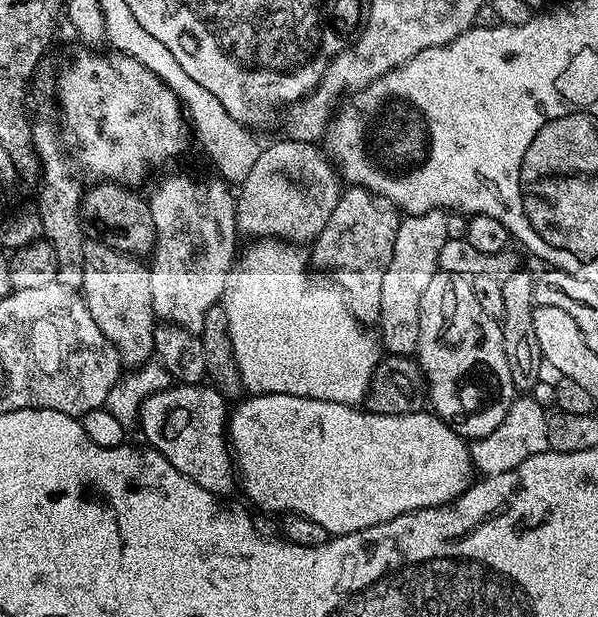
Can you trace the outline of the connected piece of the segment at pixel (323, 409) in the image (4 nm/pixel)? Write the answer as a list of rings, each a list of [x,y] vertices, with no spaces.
[[[274,393],[273,395],[253,394],[251,397],[241,398],[231,408],[227,434],[230,440],[230,450],[234,456],[238,472],[239,486],[248,490],[248,495],[252,498],[254,505],[253,508],[267,513],[291,513],[302,517],[310,517],[310,521],[322,525],[322,529],[326,529],[329,536],[332,537],[349,535],[362,529],[370,529],[370,525],[378,525],[382,521],[390,521],[394,517],[405,515],[411,511],[421,511],[427,507],[441,507],[447,503],[453,503],[461,493],[468,490],[473,482],[472,452],[464,436],[458,434],[439,415],[429,413],[427,410],[425,410],[426,412],[420,410],[413,409],[407,415],[376,415],[374,412],[361,409],[356,405],[294,397],[286,393]]]

